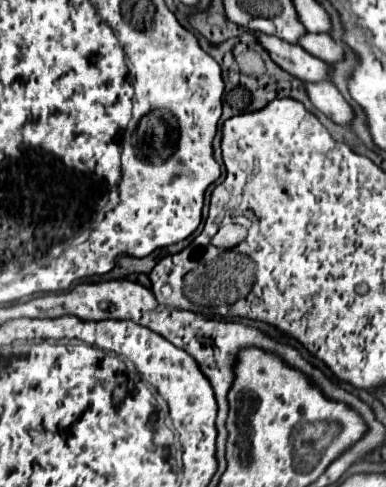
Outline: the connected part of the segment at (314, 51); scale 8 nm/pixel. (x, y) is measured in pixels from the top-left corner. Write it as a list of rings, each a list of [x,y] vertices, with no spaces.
[[[306,34],[300,38],[300,46],[306,52],[310,52],[312,56],[316,56],[328,64],[336,64],[336,62],[344,60],[342,44],[334,42],[328,34]]]

